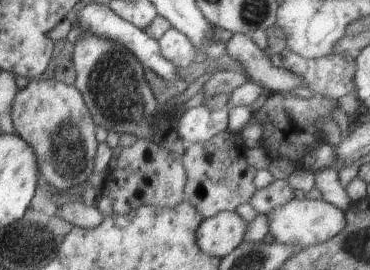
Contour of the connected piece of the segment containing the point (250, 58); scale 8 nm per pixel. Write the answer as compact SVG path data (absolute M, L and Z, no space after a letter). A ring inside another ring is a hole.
M231 34L231 39L225 45L225 53L239 61L249 81L261 86L269 94L287 93L297 87L307 87L300 75L272 65L271 59L251 40L250 35Z

